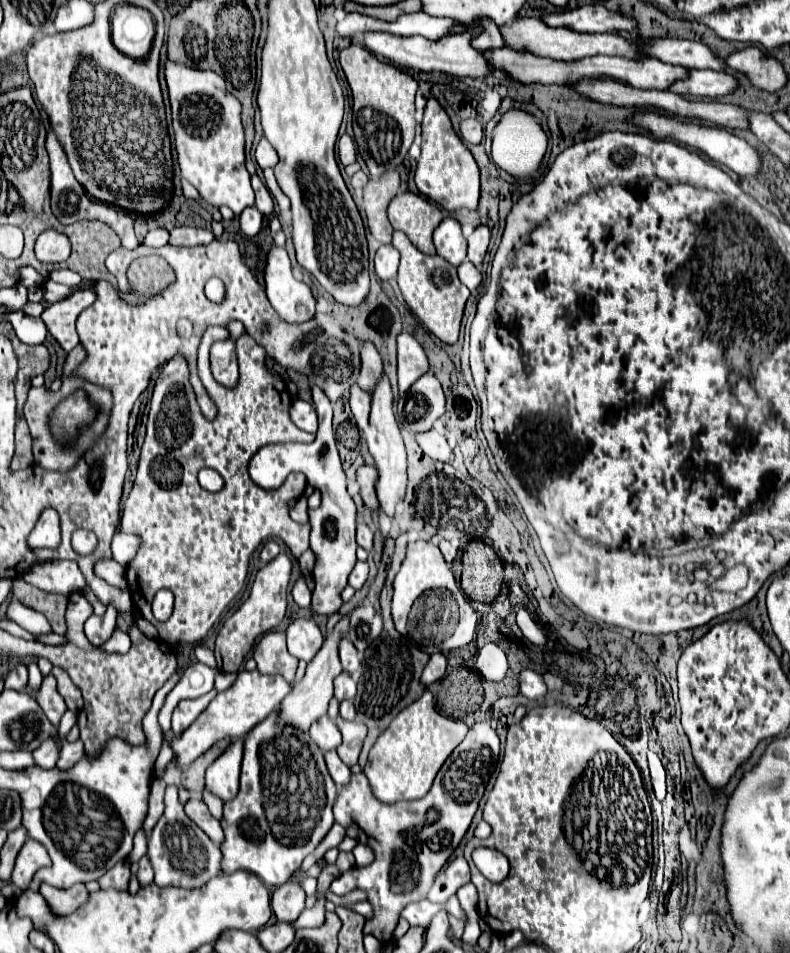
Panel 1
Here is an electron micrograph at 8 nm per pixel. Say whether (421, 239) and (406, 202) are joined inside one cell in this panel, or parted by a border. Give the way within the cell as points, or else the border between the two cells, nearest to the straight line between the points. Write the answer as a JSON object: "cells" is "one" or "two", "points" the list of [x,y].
{"cells":"one","points":[[420,219]]}

